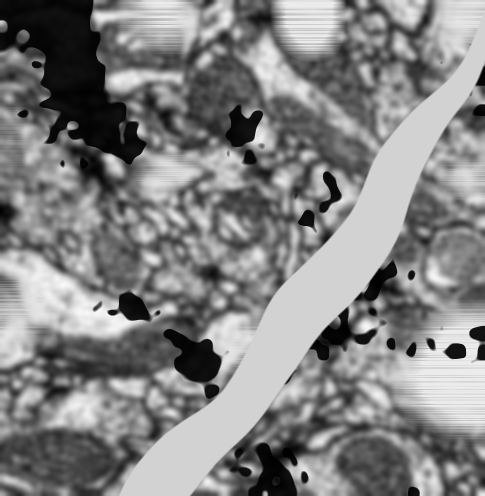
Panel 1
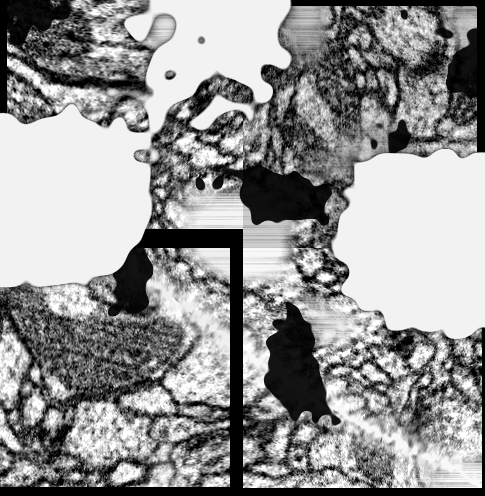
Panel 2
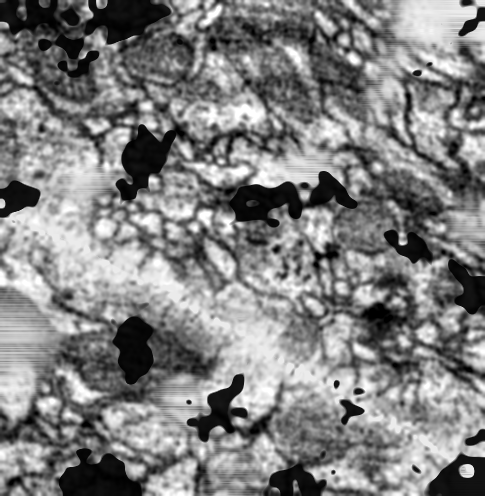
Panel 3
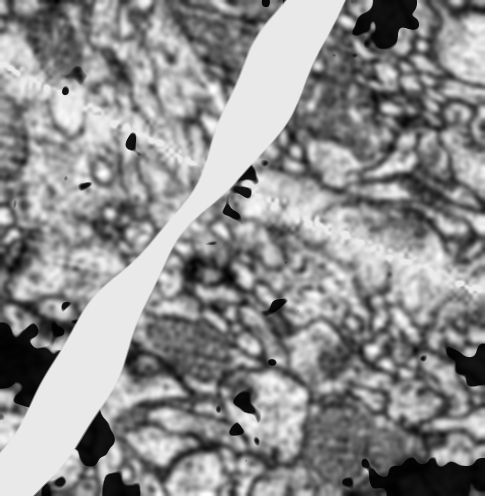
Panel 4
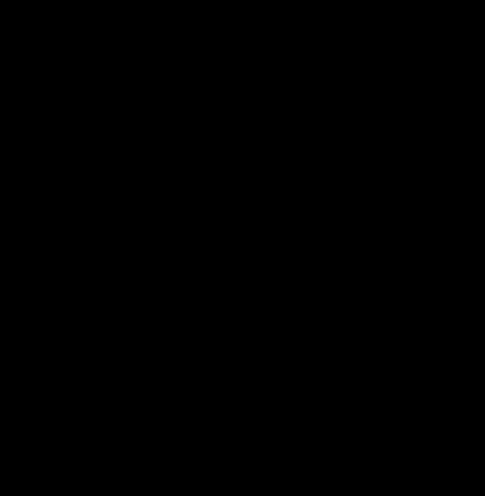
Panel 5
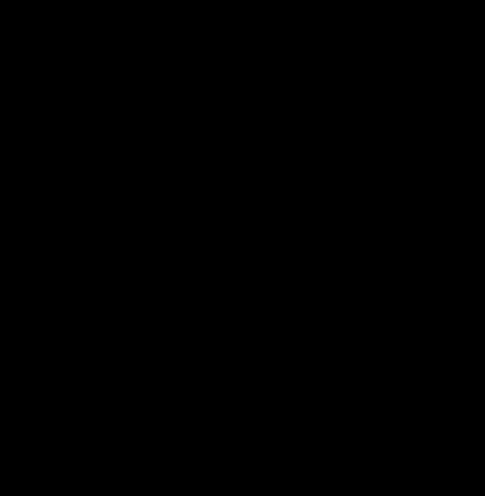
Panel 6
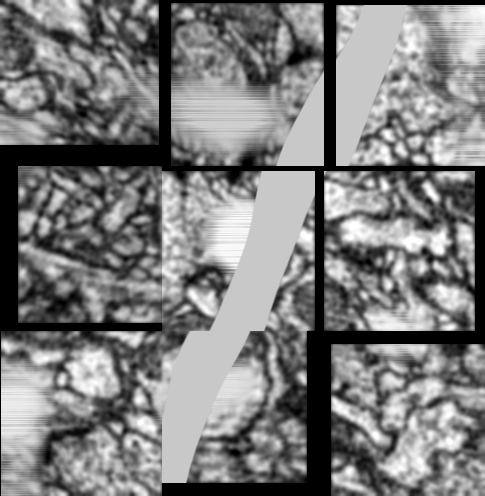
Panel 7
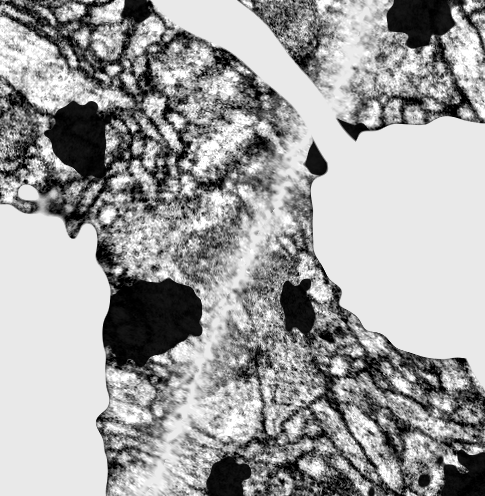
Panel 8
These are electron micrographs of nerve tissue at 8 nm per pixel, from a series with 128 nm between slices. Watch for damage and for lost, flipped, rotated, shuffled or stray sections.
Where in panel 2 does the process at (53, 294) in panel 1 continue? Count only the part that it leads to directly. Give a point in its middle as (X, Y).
(79, 342)

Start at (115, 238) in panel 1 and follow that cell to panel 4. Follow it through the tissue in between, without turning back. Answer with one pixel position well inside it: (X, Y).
(3, 137)

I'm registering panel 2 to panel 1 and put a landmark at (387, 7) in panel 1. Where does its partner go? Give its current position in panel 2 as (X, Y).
(382, 15)

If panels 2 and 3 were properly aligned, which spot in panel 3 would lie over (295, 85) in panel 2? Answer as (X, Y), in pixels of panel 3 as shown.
(292, 84)

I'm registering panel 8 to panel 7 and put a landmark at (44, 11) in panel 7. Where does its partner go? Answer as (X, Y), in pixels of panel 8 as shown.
(33, 90)

